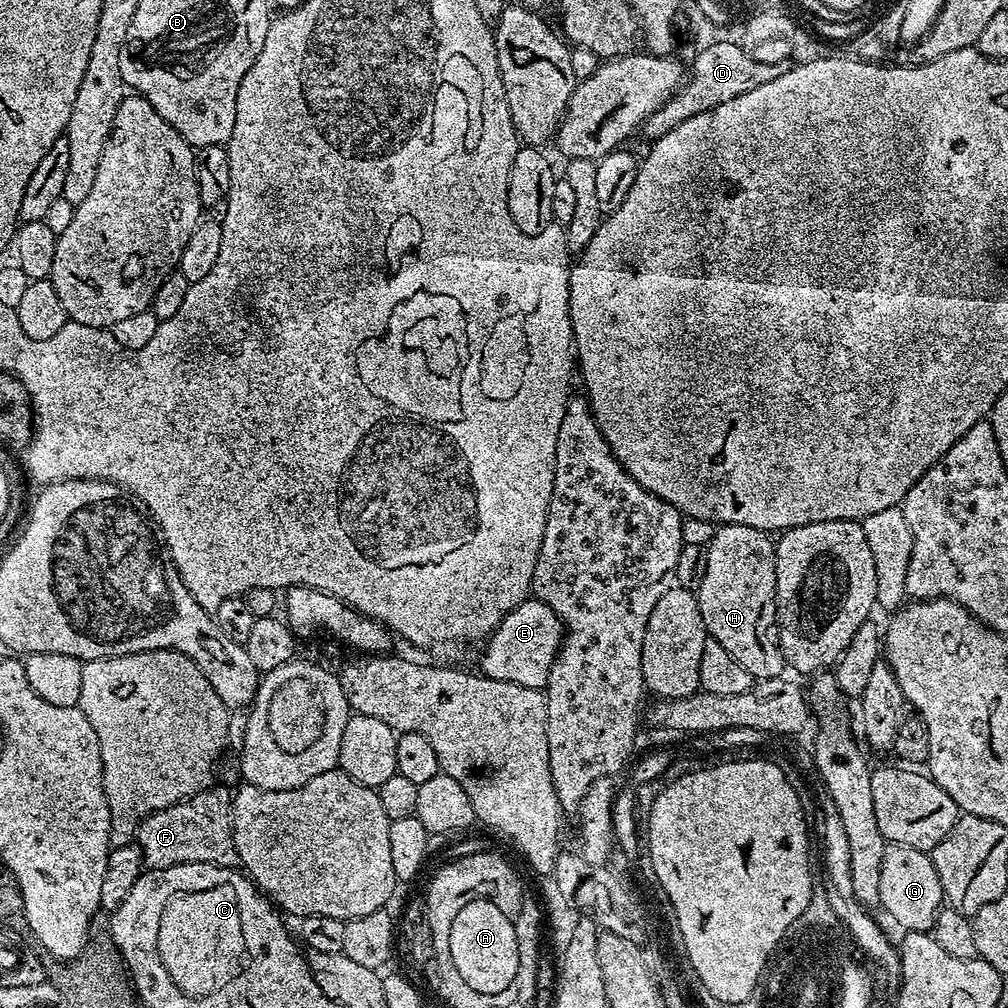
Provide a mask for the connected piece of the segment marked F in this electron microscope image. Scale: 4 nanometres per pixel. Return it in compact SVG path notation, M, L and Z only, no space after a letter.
M216 782L203 788L198 794L194 794L185 800L179 800L178 803L166 806L146 817L136 827L134 837L134 844L140 850L143 867L151 870L182 866L183 864L213 864L223 868L236 868L240 864L240 859L238 858L238 846L234 846L234 834L232 833L233 795L234 792L231 787L229 789L223 788L219 782Z

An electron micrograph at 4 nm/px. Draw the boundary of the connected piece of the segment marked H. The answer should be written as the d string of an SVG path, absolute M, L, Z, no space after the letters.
M741 524L719 525L713 531L710 542L706 546L706 574L702 574L702 582L700 587L696 589L695 594L698 610L702 614L705 633L711 639L716 640L718 646L722 646L722 650L726 650L726 654L730 654L730 658L734 658L734 662L738 662L738 666L742 666L742 670L746 670L746 674L752 676L753 681L778 680L785 675L784 655L780 649L780 642L776 638L776 546L773 537L769 533L758 530L754 526L742 526Z

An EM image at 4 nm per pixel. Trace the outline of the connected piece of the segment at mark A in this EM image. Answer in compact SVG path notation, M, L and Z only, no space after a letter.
M472 904L472 908L464 908L460 920L456 920L456 928L452 928L452 956L456 956L456 964L460 964L460 972L464 972L464 980L468 980L472 988L480 988L480 992L504 988L504 984L512 980L512 972L516 972L516 940L512 940L508 920L504 920L492 904Z

